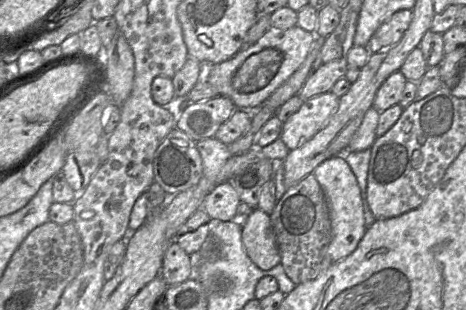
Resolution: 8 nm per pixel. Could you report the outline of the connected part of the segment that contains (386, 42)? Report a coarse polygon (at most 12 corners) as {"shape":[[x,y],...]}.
{"shape":[[412,10],[396,11],[371,36],[371,53],[398,43]]}

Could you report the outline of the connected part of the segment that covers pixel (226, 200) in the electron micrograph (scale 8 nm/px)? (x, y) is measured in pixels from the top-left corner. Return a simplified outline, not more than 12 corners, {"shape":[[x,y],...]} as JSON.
{"shape":[[223,182],[206,195],[202,209],[211,219],[237,219],[240,202]]}

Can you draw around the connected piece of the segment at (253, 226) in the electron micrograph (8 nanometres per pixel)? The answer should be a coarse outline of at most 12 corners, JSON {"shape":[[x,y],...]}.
{"shape":[[259,208],[242,222],[242,241],[262,270],[281,257],[270,216]]}

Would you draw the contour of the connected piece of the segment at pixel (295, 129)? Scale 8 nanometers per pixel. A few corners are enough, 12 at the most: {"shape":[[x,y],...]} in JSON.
{"shape":[[330,91],[305,100],[282,126],[296,149],[323,129],[339,100]]}

